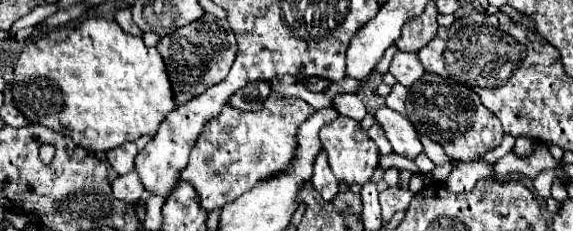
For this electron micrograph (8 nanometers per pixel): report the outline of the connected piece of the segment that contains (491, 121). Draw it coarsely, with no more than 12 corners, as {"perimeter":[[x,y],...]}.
{"perimeter":[[425,73],[405,117],[455,161],[503,139],[473,89]]}

